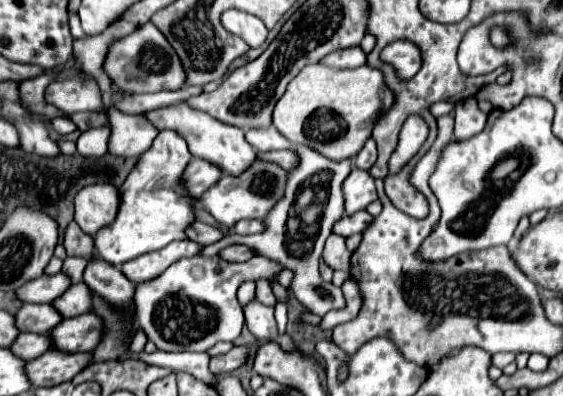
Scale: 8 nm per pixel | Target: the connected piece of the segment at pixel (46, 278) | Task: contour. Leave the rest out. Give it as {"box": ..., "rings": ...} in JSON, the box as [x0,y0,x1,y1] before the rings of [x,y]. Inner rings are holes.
{"box":[16,273,70,303],"rings":[[[64,273],[58,275],[40,275],[40,279],[32,279],[26,287],[16,291],[18,301],[22,303],[52,303],[52,299],[60,297],[70,287],[70,279]]]}

